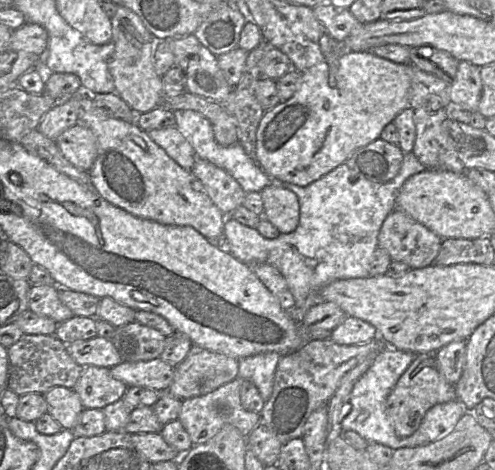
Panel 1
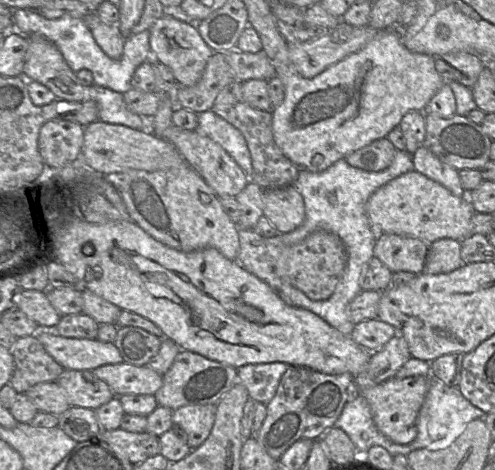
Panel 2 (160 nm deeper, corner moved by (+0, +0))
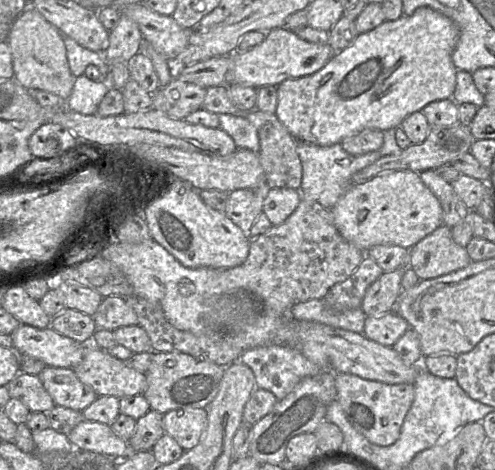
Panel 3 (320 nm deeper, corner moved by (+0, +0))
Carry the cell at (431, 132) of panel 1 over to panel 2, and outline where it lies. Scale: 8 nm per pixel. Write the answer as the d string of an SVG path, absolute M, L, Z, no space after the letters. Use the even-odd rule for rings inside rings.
M424 145L420 146L412 155L415 171L429 179L438 182L456 196L466 196L461 185L459 172L442 162Z

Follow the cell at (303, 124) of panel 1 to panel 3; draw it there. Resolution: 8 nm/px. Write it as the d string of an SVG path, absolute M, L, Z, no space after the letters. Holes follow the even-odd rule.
M420 7L410 16L385 21L373 30L359 34L353 44L336 54L319 71L304 77L289 78L277 86L275 115L299 141L319 146L341 143L364 129L385 131L401 127L402 121L431 102L452 98L458 69L452 60L459 29L447 16Z

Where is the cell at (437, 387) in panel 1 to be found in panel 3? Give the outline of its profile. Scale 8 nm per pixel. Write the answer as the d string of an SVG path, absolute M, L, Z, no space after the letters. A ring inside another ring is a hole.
M335 374L337 401L351 425L371 443L390 446L400 437L404 419L415 398L414 384L385 384L352 374Z

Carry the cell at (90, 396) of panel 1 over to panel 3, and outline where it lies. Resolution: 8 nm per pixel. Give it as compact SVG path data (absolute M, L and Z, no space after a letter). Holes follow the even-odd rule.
M46 366L37 376L56 406L82 412L98 398L90 386L79 380L72 368Z

